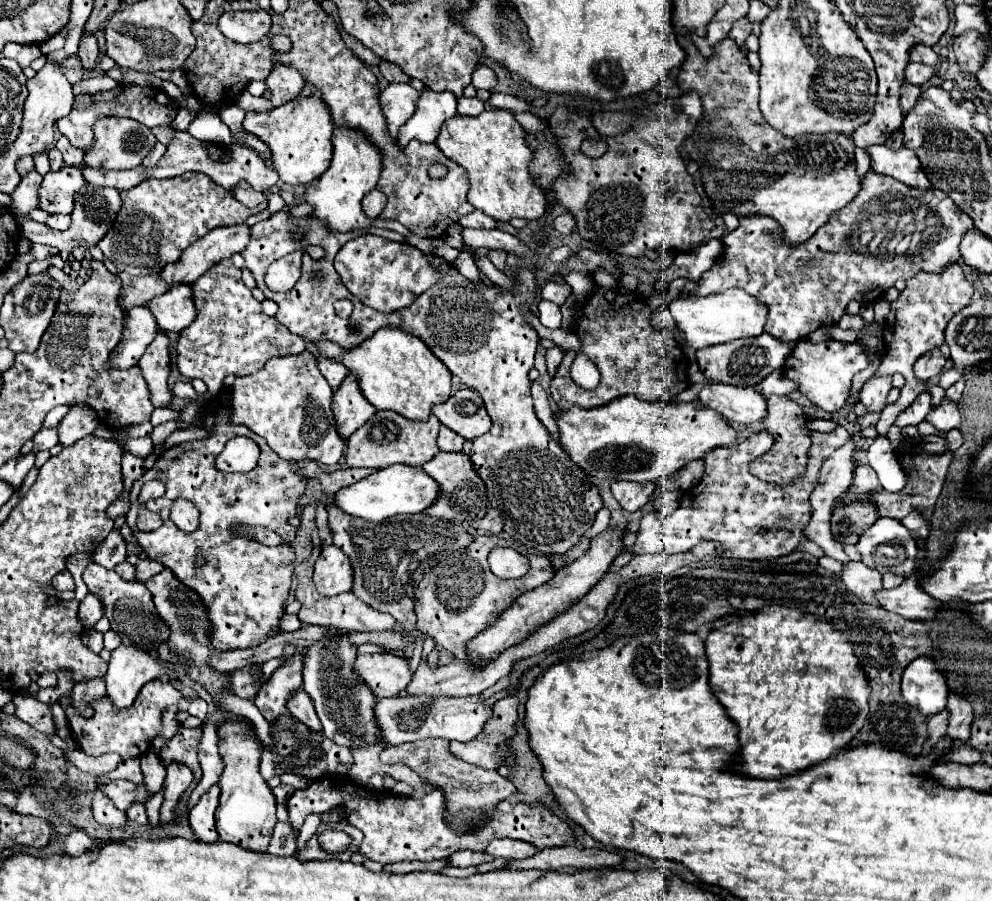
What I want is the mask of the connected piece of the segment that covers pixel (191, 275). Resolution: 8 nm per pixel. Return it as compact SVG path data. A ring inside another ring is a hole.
M244 224L216 228L204 238L196 240L192 246L188 246L178 262L164 266L160 278L164 282L170 282L170 286L192 284L216 262L226 260L236 252L242 252L248 244L248 234L250 228Z

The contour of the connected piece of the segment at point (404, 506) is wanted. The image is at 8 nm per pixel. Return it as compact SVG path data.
M394 464L384 470L378 470L376 474L348 488L342 488L334 496L334 502L350 516L358 516L370 522L382 522L384 518L398 514L420 514L428 506L432 506L432 502L436 502L438 496L440 496L440 484L434 478L430 478L422 468Z

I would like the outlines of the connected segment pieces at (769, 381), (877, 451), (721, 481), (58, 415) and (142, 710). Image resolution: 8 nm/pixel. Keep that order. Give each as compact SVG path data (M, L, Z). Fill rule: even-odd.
M776 370L776 374L770 374L760 384L756 384L756 392L760 392L764 398L770 394L792 394L796 392L796 382L784 378L782 370Z
M878 436L868 448L868 464L876 470L880 484L888 492L900 492L906 482L906 474L902 472L894 448L886 436Z
M770 432L752 434L748 440L724 448L716 448L704 458L704 474L698 486L684 492L680 508L672 516L660 516L650 512L642 518L640 530L634 542L634 554L678 554L690 552L704 540L712 540L722 546L722 558L738 560L776 560L792 554L804 538L804 526L812 516L808 502L814 486L818 484L820 466L832 454L832 432L810 432L812 446L808 448L808 466L804 474L798 474L788 486L776 486L762 482L750 474L750 462L766 454L774 436ZM766 528L766 534L760 530ZM778 530L786 530L788 536L776 536Z
M58 406L58 408L54 408L52 412L48 412L48 416L46 416L46 420L44 420L44 426L46 428L56 428L58 426L58 422L64 418L64 414L70 410L70 406Z
M158 680L158 682L148 682L148 686L144 686L144 690L140 690L136 702L126 710L116 710L116 708L112 708L108 698L102 698L94 704L96 708L94 708L92 718L80 718L80 714L70 706L70 696L62 698L60 704L66 710L74 740L82 746L82 750L88 756L102 756L108 752L116 752L126 760L126 758L138 758L150 750L152 740L160 732L160 726L162 726L162 722L160 722L162 710L170 704L176 704L180 698L182 698L182 694L172 684L162 684Z

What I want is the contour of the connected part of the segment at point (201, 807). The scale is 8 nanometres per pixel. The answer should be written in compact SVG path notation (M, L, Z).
M214 784L190 810L190 826L200 842L218 842L218 832L214 828L214 812L218 808L218 796L220 786Z

